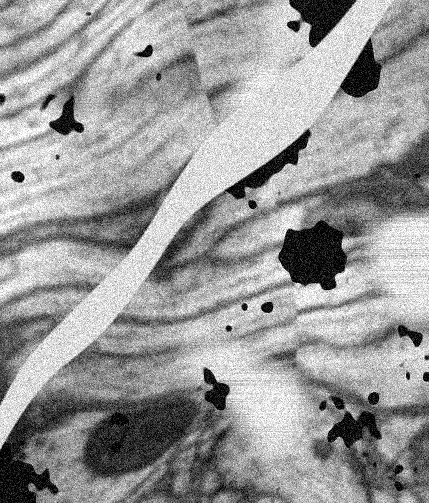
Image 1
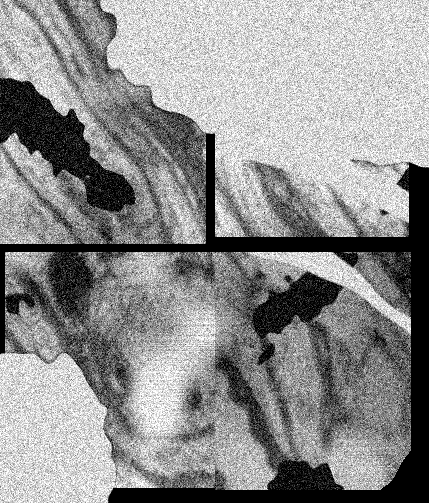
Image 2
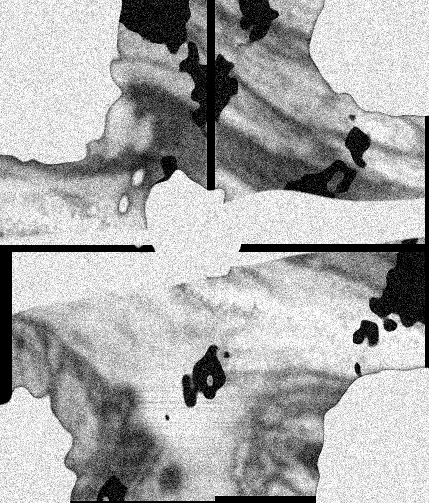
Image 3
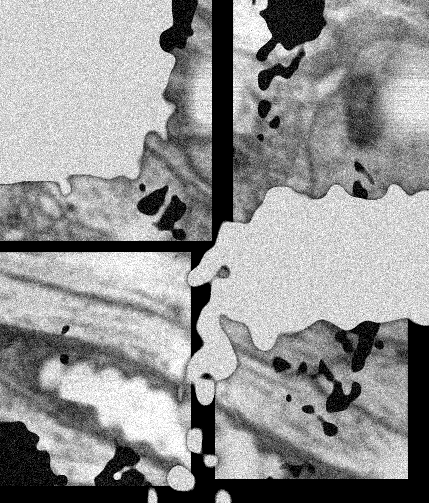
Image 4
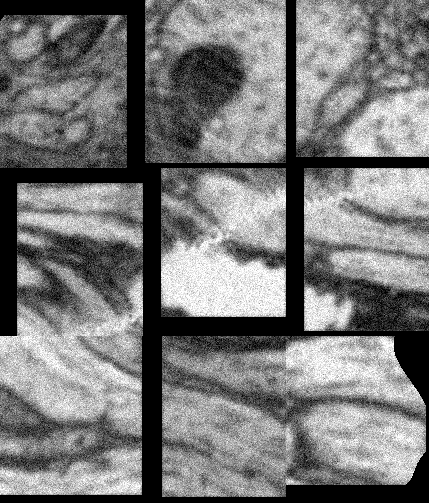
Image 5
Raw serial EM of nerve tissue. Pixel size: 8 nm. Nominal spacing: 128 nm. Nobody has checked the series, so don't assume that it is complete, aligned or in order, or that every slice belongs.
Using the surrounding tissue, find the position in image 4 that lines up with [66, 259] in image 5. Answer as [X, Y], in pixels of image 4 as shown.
[41, 354]

